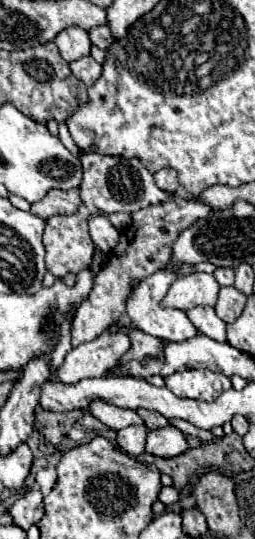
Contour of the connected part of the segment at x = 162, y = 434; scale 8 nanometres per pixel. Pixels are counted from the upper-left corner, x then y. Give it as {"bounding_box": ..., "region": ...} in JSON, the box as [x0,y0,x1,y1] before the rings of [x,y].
{"bounding_box":[145,426,189,456],"region":[[[163,426],[159,430],[151,430],[147,436],[147,446],[145,452],[155,454],[155,456],[179,456],[189,448],[187,438],[181,430],[175,426]]]}

